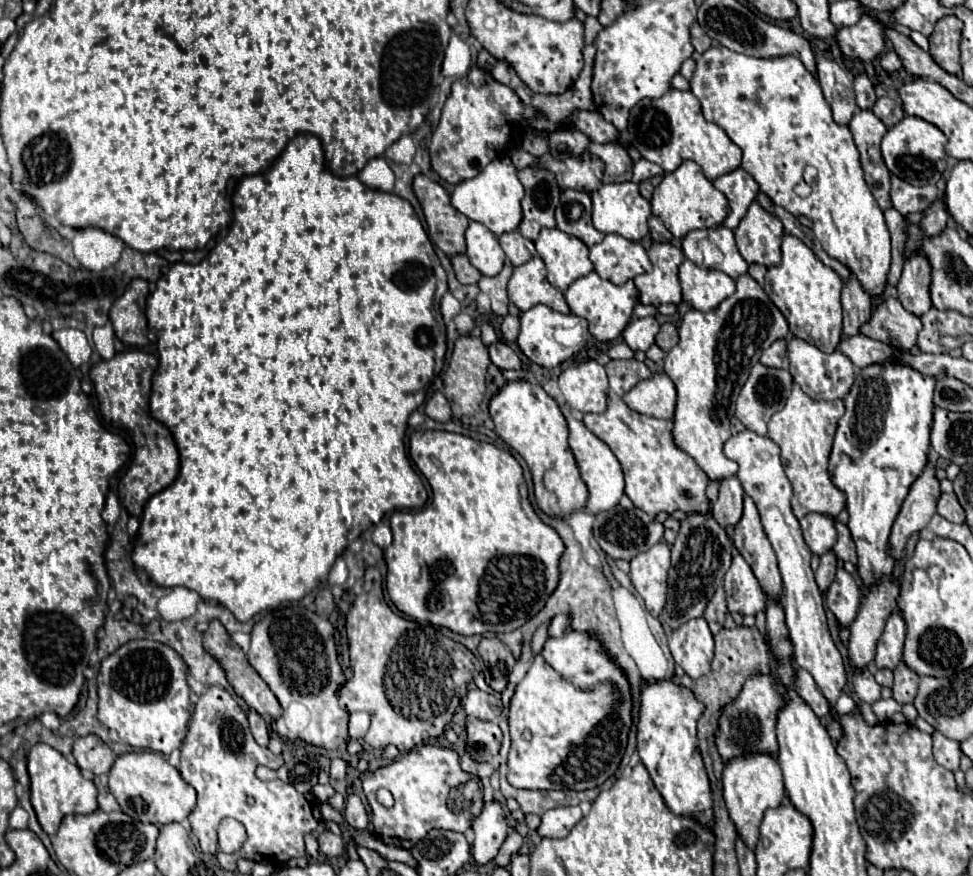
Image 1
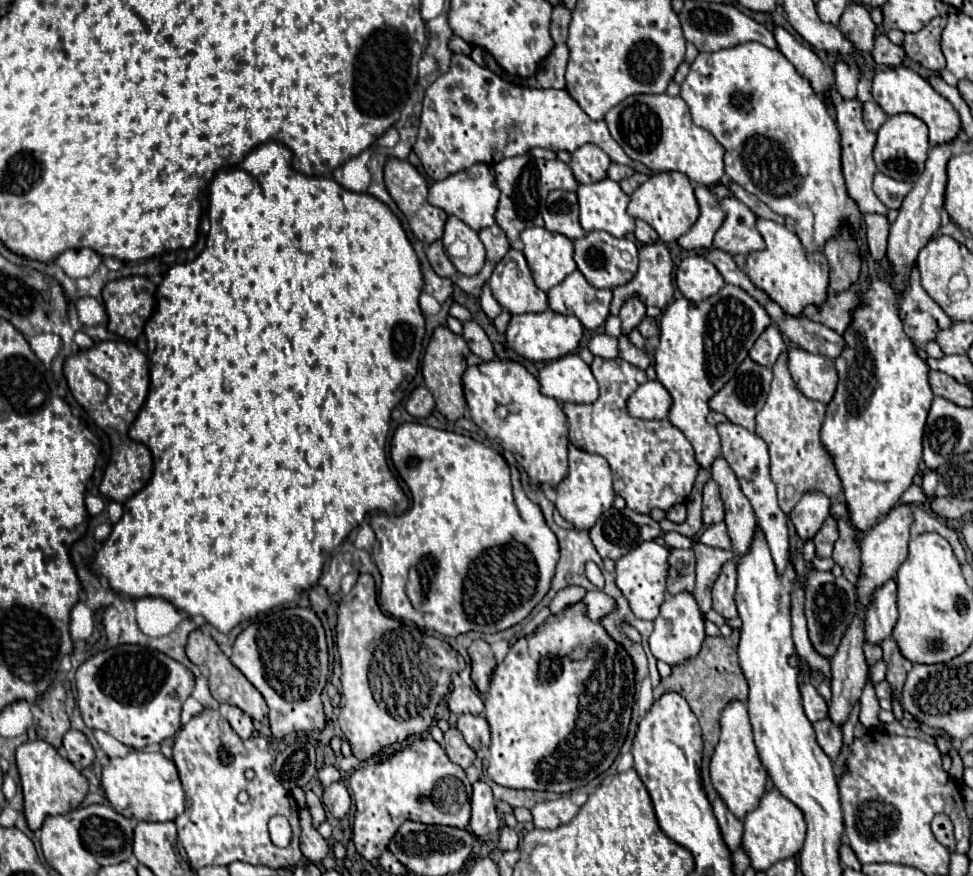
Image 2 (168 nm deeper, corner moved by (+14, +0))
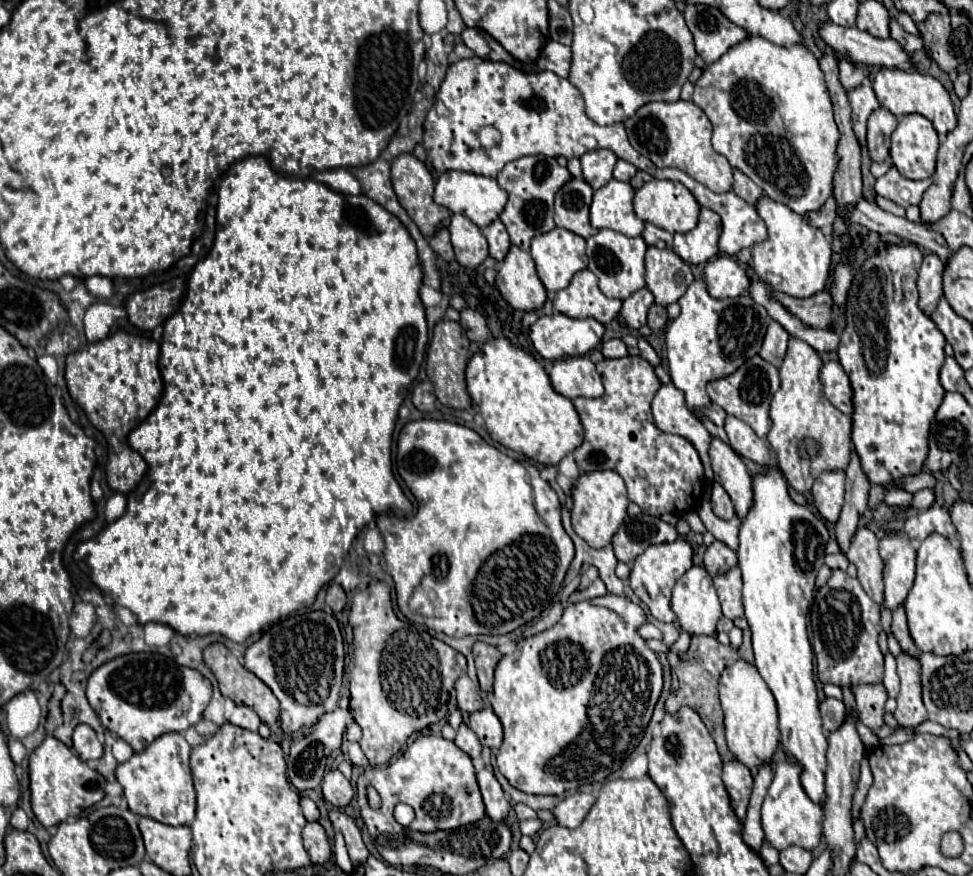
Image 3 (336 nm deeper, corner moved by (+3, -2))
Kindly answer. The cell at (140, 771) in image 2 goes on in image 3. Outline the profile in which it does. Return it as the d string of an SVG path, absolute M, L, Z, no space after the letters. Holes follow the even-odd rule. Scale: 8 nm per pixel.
M179 732L155 738L145 752L133 754L131 760L117 766L117 782L123 786L125 800L133 814L151 816L163 824L189 826L195 818L196 794L189 768L191 746Z

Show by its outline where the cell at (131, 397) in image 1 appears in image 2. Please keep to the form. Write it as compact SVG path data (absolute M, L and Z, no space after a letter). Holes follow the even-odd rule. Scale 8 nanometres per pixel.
M122 340L96 342L92 348L80 350L64 362L64 376L78 404L106 432L112 444L112 458L106 466L100 492L108 500L124 504L130 496L134 496L148 484L154 468L150 450L142 442L134 442L128 436L128 428L148 394L148 358L140 354L134 344L124 344Z

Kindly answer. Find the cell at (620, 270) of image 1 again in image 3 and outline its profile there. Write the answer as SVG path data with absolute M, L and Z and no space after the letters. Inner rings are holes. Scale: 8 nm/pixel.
M607 228L599 230L595 236L587 240L587 258L589 258L587 268L599 278L599 288L605 296L625 300L645 286L645 262L643 262L645 250L647 244L643 244L641 236L629 238L625 234Z

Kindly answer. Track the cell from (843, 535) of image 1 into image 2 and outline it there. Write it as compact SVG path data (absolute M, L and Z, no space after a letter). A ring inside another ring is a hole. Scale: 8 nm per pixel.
M838 518L836 520L838 526L838 540L834 544L834 554L832 560L842 568L844 576L856 584L858 574L860 574L860 552L858 552L858 544L854 540L854 530L848 524L846 518Z

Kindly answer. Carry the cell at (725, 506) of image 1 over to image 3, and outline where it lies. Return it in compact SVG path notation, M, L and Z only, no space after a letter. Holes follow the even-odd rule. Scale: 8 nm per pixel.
M713 484L713 494L711 494L711 506L713 506L713 512L723 518L723 520L729 520L731 516L735 516L735 508L731 504L731 498L729 494L725 492L725 488L721 484Z

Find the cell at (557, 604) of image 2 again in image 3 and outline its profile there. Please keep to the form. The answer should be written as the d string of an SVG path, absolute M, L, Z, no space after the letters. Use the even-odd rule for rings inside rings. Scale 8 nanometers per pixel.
M597 578L585 592L575 592L569 596L569 604L571 602L579 602L579 600L591 600L591 598L597 598L597 596L605 596L607 590L605 590L605 584L601 578Z

